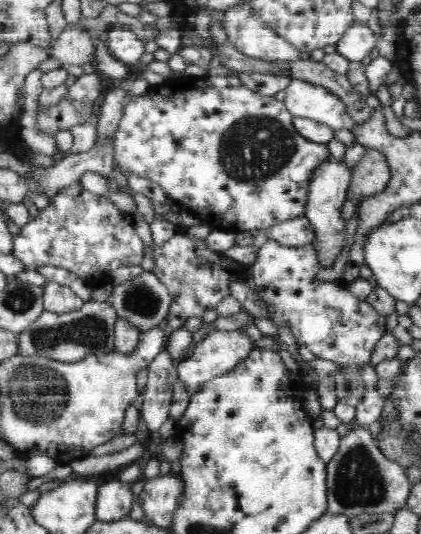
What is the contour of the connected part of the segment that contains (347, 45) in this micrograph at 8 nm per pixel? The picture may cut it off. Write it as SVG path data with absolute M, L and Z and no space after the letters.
M354 21L337 44L337 52L349 61L367 61L377 46L377 36L367 23Z

